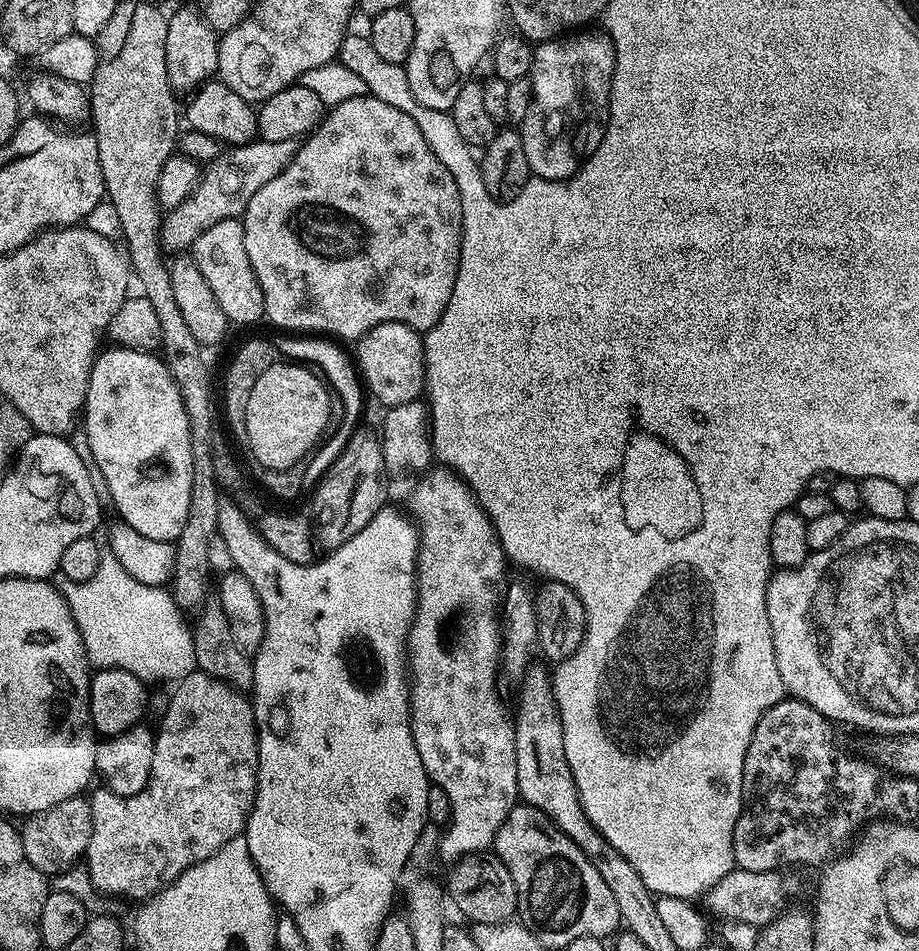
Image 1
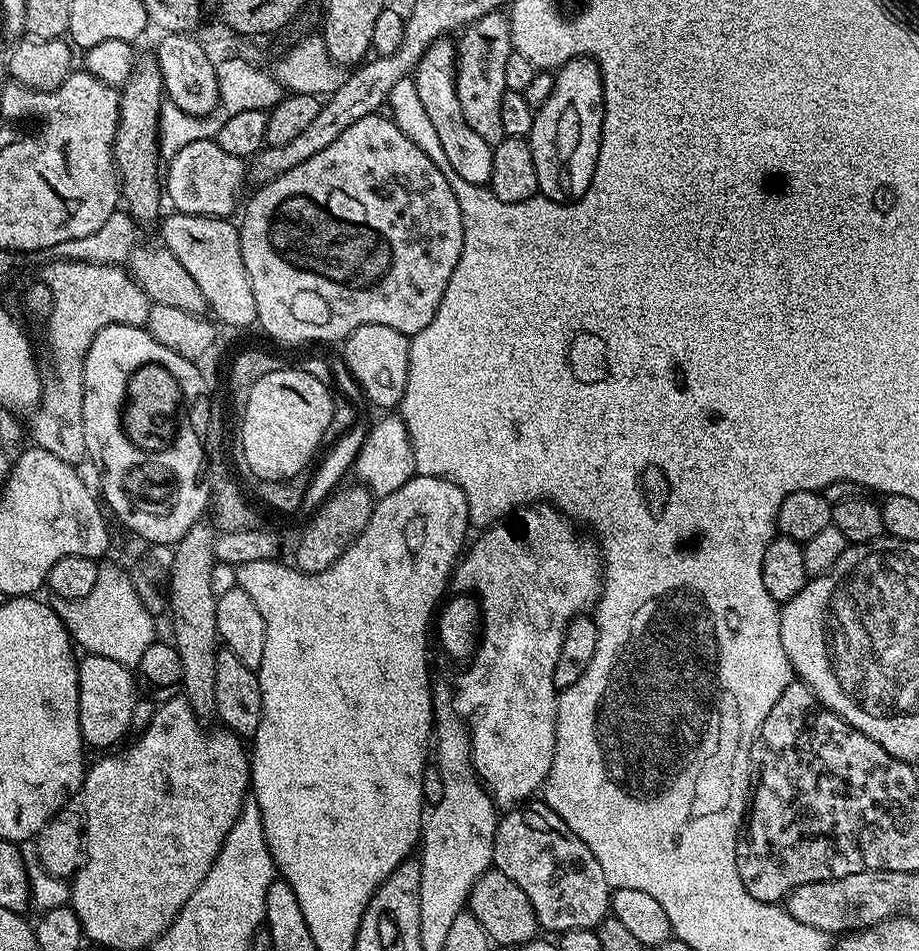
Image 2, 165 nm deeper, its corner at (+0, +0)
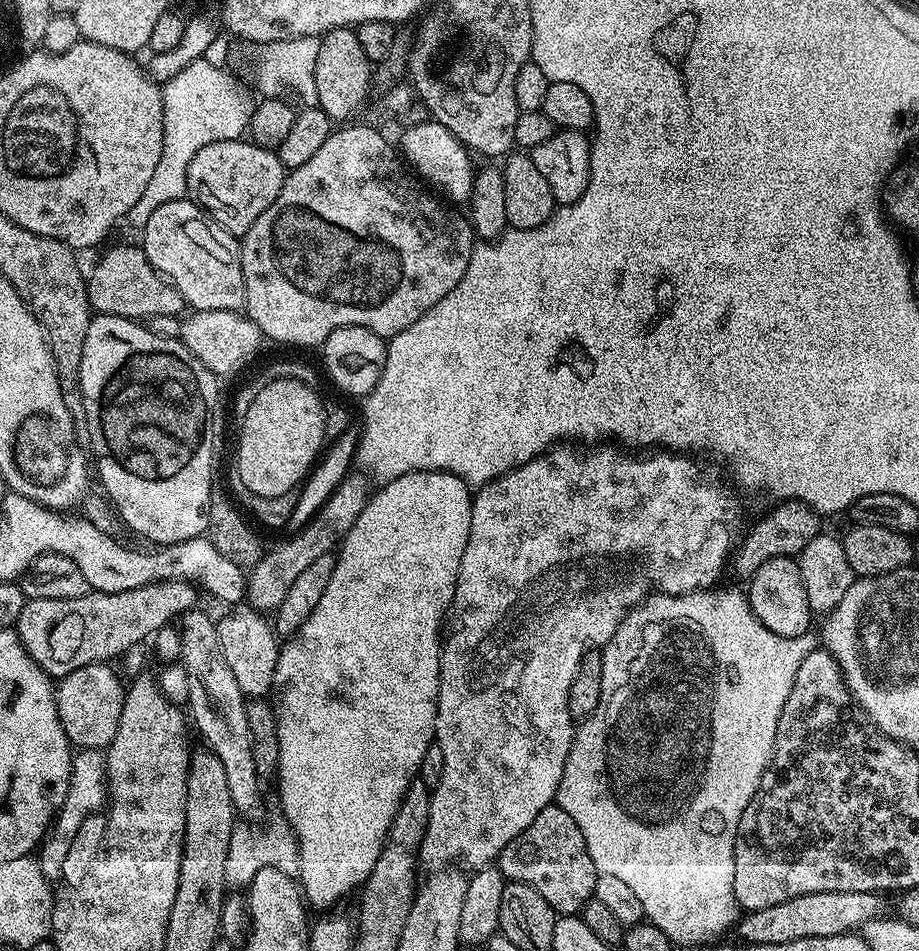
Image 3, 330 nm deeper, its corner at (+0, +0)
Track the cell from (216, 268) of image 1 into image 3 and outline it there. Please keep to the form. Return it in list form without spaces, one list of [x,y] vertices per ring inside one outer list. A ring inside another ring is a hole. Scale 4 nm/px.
[[[187,198],[167,202],[150,215],[142,235],[146,258],[161,276],[171,280],[189,309],[240,312],[244,308],[240,240],[231,236],[203,208]]]

